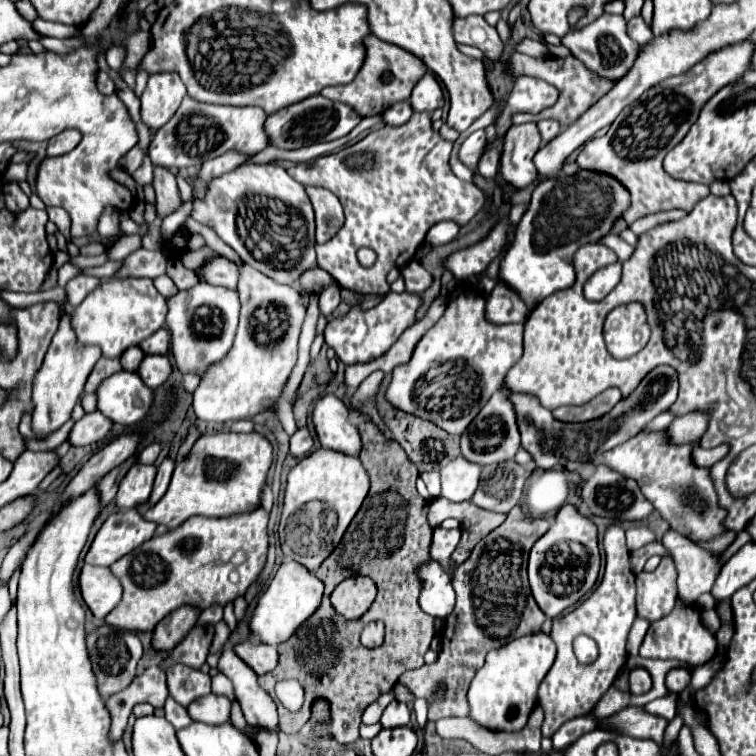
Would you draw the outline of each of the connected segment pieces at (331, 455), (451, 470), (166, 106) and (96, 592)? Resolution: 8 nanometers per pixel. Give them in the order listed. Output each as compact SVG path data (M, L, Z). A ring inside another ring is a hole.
M316 449L314 453L304 457L288 473L280 521L280 533L284 537L284 543L292 549L294 559L310 571L316 571L340 543L368 489L370 481L358 459L330 449Z
M460 455L454 461L450 461L446 467L442 467L440 473L442 473L442 497L454 503L462 503L472 499L480 481L482 467L466 461Z
M156 73L154 77L148 79L148 85L140 97L142 123L152 133L156 133L172 119L184 97L186 97L186 87L182 85L176 73Z
M84 565L80 573L80 591L96 619L104 619L122 599L122 585L110 567Z

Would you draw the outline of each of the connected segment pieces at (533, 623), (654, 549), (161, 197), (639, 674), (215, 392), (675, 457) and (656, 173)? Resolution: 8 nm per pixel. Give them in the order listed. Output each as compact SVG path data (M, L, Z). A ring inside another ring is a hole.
M516 505L510 513L508 519L494 529L490 535L486 535L470 553L470 557L456 565L452 569L452 585L456 591L456 607L452 611L452 615L448 615L444 619L444 627L440 631L442 637L442 653L436 659L434 665L428 667L420 667L416 669L416 685L418 689L414 689L412 693L416 697L430 697L434 685L438 681L444 681L446 685L446 699L442 703L434 703L430 707L430 721L438 721L442 717L468 717L470 707L466 701L466 691L470 687L470 681L476 672L484 665L484 657L490 649L498 649L504 647L506 643L522 637L522 635L530 635L530 633L538 633L546 615L540 611L540 607L536 605L530 585L528 585L528 553L532 549L532 545L550 529L550 521L548 519L530 519L522 513L520 505Z
M652 542L639 550L636 550L630 555L630 566L634 574L639 574L643 571L646 561L653 555L670 556L671 553L659 542Z
M164 167L154 169L154 189L156 189L156 213L160 219L174 213L182 205L176 187L176 177L168 169Z
M634 667L634 669L630 669L628 677L630 677L630 691L632 693L642 695L642 693L648 693L652 689L652 675L648 673L648 669Z
M248 263L238 265L238 293L240 293L240 325L232 349L222 361L212 363L200 379L194 391L194 413L202 421L226 423L252 417L264 409L266 403L274 401L294 363L298 351L298 335L304 323L306 309L302 305L298 289L290 285L280 285L264 273L256 271ZM282 313L286 315L286 331L282 333Z
M640 431L630 441L602 453L596 463L610 467L624 477L636 479L644 497L654 505L662 519L668 521L670 529L682 533L690 541L710 541L728 531L724 527L726 509L718 505L718 493L710 477L710 467L698 467L692 459L696 447L700 447L698 439L676 445L668 441L666 431Z
M748 41L734 43L710 53L686 73L656 83L654 87L644 91L640 99L636 99L634 103L622 109L622 113L616 117L616 121L610 125L604 137L590 139L584 145L584 149L576 159L580 169L610 173L612 177L622 181L626 189L630 189L632 205L623 215L627 224L630 225L644 215L658 213L658 211L684 209L686 213L690 213L696 201L700 201L710 193L708 185L670 177L664 171L662 161L666 153L672 151L686 137L690 127L696 123L704 103L724 85L736 83L744 75L744 71L750 67L752 51L754 51L754 43Z

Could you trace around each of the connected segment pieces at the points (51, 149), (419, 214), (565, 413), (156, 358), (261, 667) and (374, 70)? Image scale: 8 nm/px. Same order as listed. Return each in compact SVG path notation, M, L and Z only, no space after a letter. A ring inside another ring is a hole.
M68 129L68 131L62 131L60 135L52 137L50 143L48 143L48 157L58 157L58 155L64 155L64 153L70 153L78 143L80 143L82 135L80 131L76 129Z
M414 113L412 119L400 127L382 127L378 131L372 131L368 137L358 141L356 145L344 147L338 153L324 155L314 159L312 163L300 163L288 167L288 173L302 183L304 187L326 187L332 191L346 213L346 223L342 229L324 245L316 245L318 253L318 265L326 269L330 275L338 279L338 283L346 289L352 289L356 293L374 293L374 295L386 295L390 291L390 285L386 281L386 275L392 267L404 267L408 261L414 259L418 247L424 243L424 237L428 229L444 219L452 219L458 225L466 225L484 205L484 193L474 185L458 179L450 169L450 153L452 143L442 139L434 129L428 113ZM360 247L370 247L376 251L376 263L370 269L364 269L358 265L356 251Z
M610 387L610 389L602 391L598 397L594 397L592 401L588 401L586 405L554 409L554 417L560 419L560 421L586 421L586 419L590 421L594 417L608 413L620 397L622 397L622 393L616 387Z
M146 355L138 369L138 375L150 389L158 389L160 385L164 385L170 373L172 373L172 365L168 355Z
M244 641L244 643L238 643L234 651L248 667L254 669L256 675L264 675L278 665L278 651L272 645Z
M368 35L366 61L358 71L356 79L348 85L326 87L322 95L350 105L356 113L360 113L360 117L374 117L374 115L382 115L388 107L392 107L398 101L408 101L412 87L422 79L424 73L426 73L426 65L422 63L422 59L418 59L408 51L402 51L398 45L394 47L392 43L386 43L374 35Z

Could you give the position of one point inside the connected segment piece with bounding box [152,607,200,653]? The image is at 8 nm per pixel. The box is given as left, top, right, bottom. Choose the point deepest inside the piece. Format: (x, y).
(171, 630)

